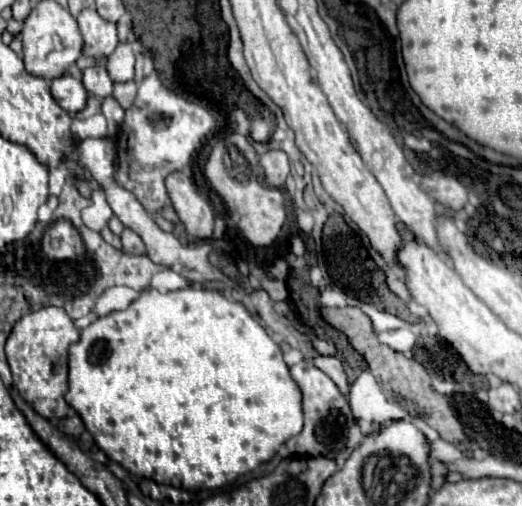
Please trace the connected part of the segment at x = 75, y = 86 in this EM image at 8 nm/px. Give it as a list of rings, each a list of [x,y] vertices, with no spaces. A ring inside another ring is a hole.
[[[66,74],[66,76],[60,76],[60,78],[52,80],[52,82],[50,82],[50,88],[52,88],[54,100],[56,100],[64,110],[68,110],[70,114],[76,114],[76,112],[84,110],[86,100],[88,100],[88,92],[84,90],[82,80],[72,78],[72,76]]]

